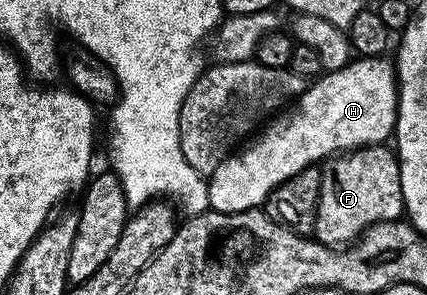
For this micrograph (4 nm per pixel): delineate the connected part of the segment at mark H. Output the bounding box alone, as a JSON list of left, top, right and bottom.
[207,56,397,214]

